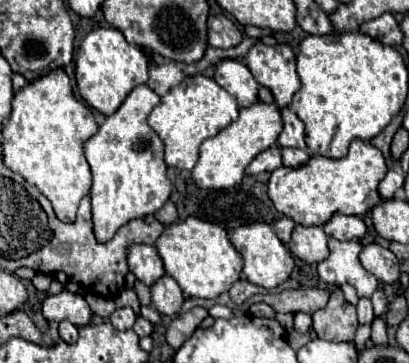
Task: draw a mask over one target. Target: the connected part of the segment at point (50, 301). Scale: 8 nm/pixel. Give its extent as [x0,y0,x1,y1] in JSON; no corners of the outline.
[43,292,93,326]

